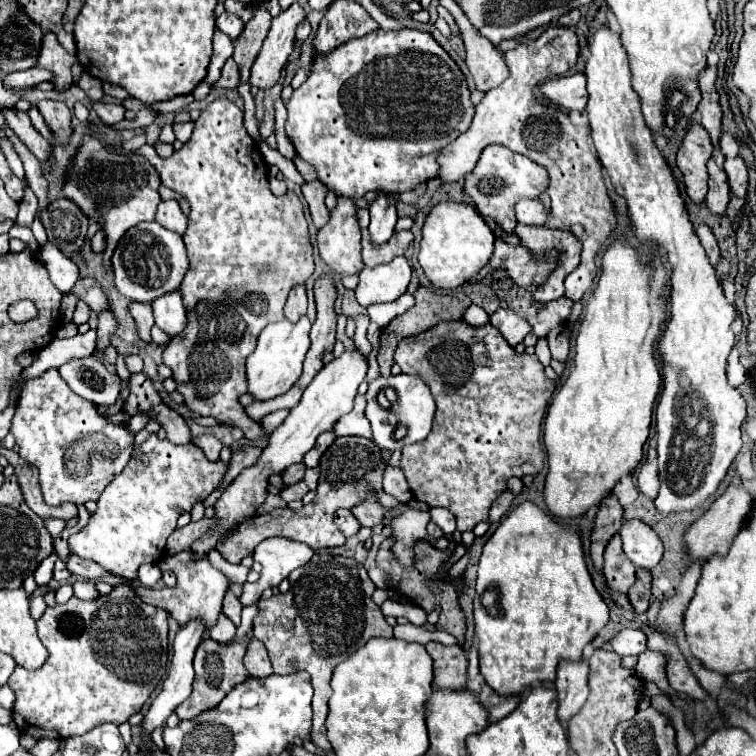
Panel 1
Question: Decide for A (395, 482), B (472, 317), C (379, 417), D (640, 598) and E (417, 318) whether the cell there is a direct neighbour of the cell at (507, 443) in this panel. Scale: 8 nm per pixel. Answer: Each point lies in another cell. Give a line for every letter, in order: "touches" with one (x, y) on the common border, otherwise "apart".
A: touches (406, 481)
B: touches (473, 324)
C: touches (434, 402)
D: apart
E: touches (420, 333)

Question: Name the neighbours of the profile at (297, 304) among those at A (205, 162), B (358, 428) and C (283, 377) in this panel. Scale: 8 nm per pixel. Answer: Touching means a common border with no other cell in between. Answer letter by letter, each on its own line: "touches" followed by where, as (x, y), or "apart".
A: touches (287, 296)
B: apart
C: touches (296, 321)

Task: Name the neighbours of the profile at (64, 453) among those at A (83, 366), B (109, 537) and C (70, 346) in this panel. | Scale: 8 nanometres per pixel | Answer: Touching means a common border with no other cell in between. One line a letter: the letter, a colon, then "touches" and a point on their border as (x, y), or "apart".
A: touches (73, 390)
B: touches (116, 475)
C: touches (41, 374)

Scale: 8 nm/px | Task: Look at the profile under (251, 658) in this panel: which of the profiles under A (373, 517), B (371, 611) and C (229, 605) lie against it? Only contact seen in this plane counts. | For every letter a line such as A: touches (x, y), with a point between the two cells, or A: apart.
A: apart
B: touches (267, 652)
C: apart

